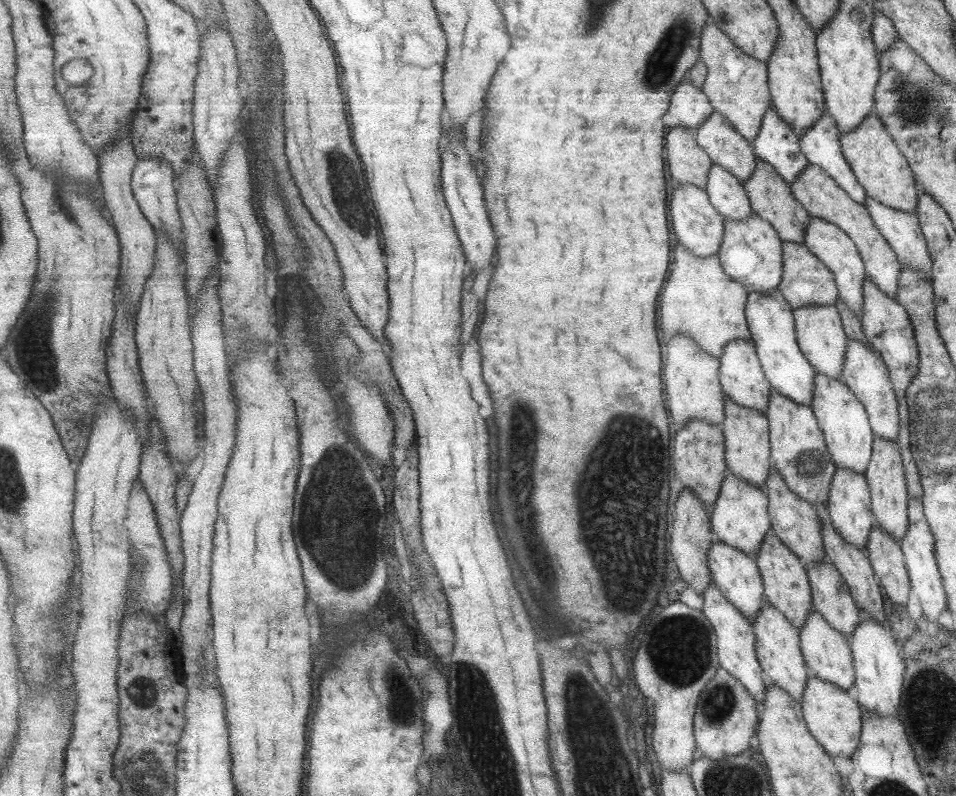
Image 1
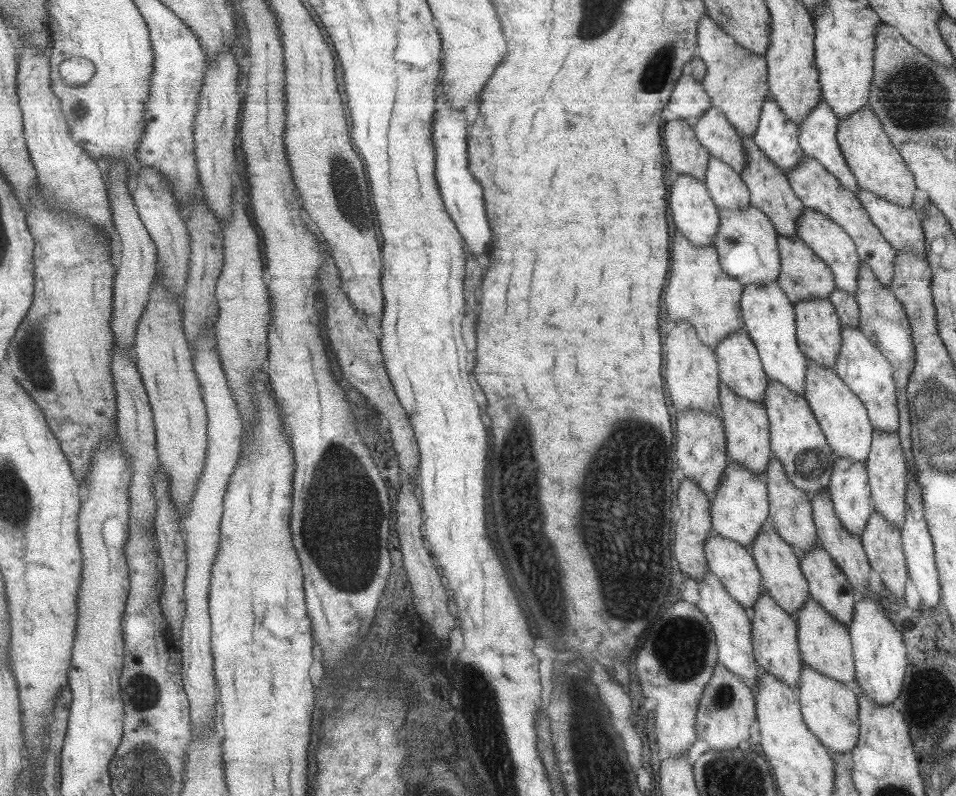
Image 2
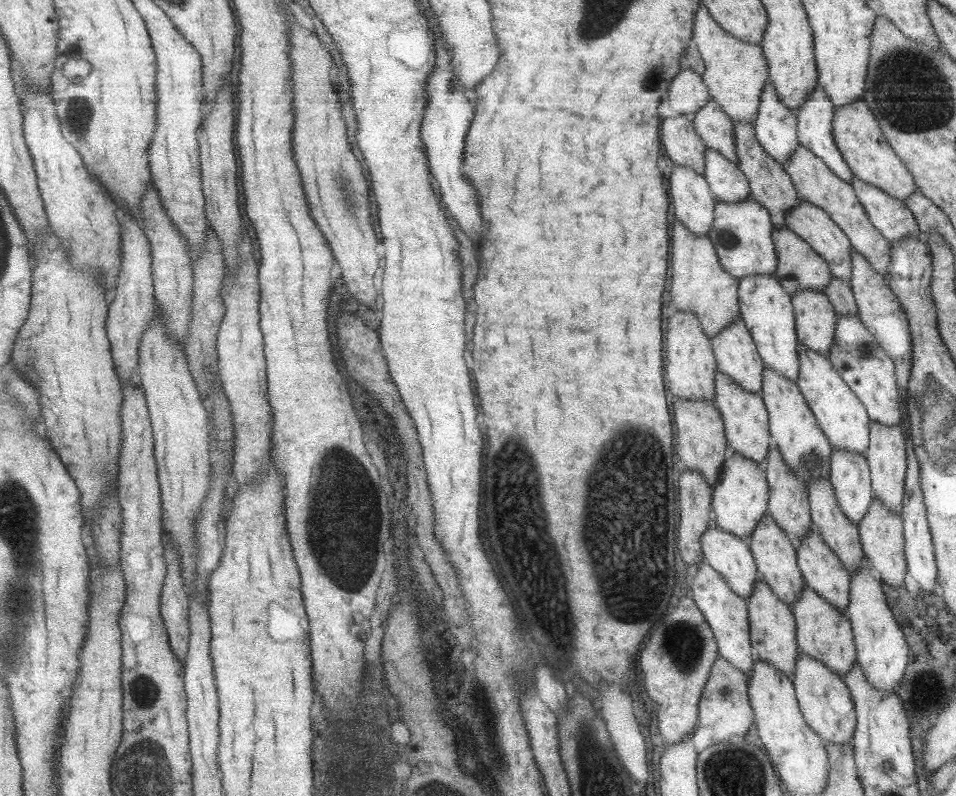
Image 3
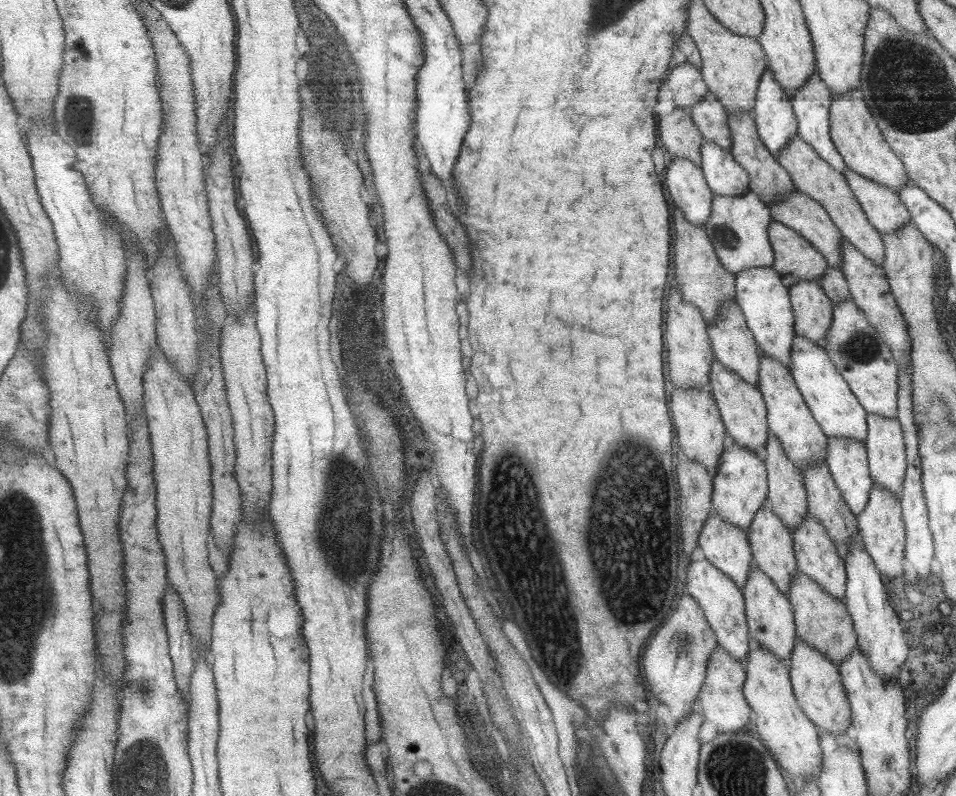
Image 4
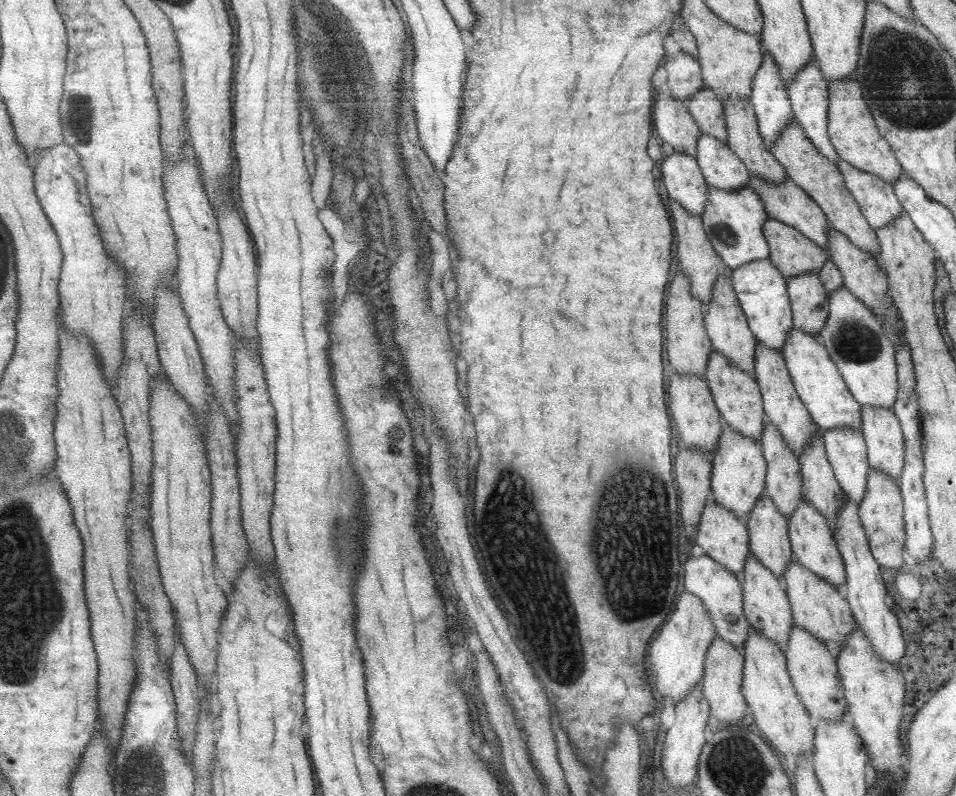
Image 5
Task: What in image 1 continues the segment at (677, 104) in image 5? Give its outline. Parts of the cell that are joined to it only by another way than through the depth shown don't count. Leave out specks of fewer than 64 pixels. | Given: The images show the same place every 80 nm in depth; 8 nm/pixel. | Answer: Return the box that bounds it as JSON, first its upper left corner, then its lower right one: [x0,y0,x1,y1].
[663,125,712,189]

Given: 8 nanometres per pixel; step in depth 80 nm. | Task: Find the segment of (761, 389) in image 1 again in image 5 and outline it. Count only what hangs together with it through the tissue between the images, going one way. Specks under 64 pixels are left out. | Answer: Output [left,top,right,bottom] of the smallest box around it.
[702,278,757,374]

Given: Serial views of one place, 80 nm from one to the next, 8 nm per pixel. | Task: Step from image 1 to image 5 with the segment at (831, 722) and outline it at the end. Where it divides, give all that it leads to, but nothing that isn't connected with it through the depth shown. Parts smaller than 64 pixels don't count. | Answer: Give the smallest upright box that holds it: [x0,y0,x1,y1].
[782,625,848,723]

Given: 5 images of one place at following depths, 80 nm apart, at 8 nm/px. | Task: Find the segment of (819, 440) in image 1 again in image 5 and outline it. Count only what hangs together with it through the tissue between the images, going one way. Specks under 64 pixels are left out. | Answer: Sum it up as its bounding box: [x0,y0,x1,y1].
[752,341,823,456]

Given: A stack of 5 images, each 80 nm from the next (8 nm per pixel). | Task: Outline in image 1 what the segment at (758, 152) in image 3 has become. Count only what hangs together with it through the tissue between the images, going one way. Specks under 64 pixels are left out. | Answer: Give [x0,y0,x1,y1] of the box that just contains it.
[742,158,811,244]

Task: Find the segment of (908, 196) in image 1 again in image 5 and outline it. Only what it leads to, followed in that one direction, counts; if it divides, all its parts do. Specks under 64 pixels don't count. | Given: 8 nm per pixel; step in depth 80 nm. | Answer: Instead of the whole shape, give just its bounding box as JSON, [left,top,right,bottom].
[826,76,903,185]

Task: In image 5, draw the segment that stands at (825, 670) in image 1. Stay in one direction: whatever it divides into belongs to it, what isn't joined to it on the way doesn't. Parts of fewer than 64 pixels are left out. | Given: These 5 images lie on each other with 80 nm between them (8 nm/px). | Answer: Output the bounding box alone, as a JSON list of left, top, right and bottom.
[781,558,857,657]

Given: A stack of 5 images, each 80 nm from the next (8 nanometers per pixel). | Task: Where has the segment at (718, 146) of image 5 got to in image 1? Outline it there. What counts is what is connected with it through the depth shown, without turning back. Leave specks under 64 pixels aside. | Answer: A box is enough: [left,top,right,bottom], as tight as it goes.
[705,165,753,221]

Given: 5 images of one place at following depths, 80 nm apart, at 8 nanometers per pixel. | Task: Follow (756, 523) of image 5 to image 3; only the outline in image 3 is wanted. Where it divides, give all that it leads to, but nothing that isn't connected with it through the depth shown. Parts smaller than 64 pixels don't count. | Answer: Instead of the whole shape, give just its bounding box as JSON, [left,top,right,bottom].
[747,512,805,606]

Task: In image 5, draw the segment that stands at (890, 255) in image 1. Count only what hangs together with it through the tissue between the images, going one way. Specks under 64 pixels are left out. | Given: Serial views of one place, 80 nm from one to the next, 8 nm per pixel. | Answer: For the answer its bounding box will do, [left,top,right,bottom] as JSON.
[767,117,880,259]

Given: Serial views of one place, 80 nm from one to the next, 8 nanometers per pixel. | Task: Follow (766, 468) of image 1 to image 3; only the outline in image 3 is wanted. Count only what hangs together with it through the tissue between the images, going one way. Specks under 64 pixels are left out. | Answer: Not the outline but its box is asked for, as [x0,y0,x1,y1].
[712,370,772,465]

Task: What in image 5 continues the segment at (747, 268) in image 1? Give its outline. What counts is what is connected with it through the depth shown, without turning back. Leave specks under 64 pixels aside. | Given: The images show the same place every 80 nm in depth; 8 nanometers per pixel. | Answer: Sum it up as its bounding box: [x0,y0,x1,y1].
[700,187,769,270]

